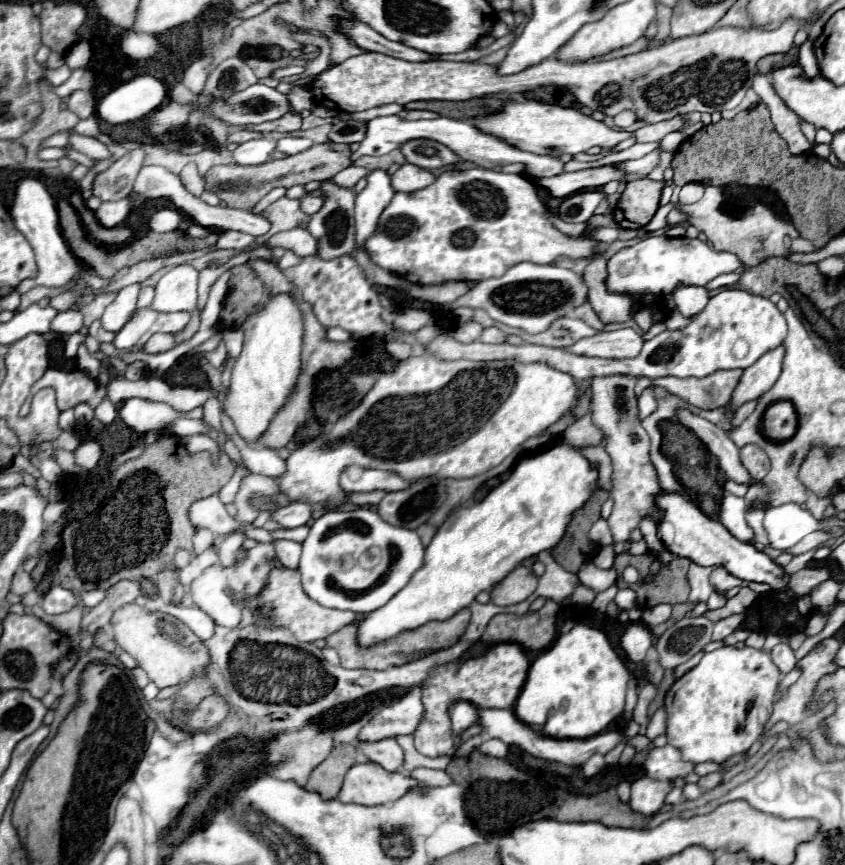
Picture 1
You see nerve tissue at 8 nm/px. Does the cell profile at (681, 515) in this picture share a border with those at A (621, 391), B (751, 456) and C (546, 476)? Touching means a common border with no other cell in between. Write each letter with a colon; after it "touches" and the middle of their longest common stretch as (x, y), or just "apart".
A: touches (660, 507)
B: apart
C: apart

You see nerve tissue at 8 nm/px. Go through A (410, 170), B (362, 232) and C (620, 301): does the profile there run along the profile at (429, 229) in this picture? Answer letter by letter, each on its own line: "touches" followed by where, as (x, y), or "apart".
A: touches (417, 189)
B: touches (378, 219)
C: touches (598, 252)

